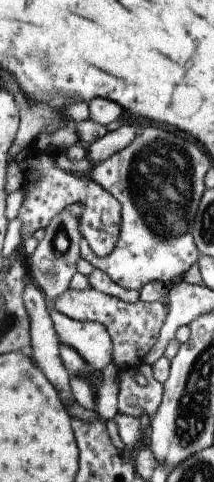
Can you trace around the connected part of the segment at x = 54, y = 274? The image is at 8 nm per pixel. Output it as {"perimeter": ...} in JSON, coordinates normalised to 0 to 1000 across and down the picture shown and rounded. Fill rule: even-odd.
{"perimeter":[[[308,429],[280,438],[234,467],[206,475],[206,492],[178,504],[178,517],[140,529],[140,558],[150,558],[150,583],[159,591],[206,608],[206,620],[234,629],[252,616],[299,608],[327,595],[336,571],[355,571],[355,541],[374,537],[374,459],[355,446],[355,434]]]}

